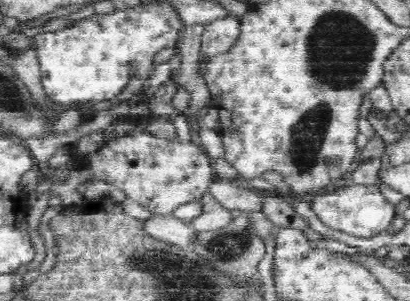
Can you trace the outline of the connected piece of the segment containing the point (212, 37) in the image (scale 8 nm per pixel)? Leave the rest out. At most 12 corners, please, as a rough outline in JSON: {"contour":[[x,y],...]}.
{"contour":[[237,16],[205,24],[200,61],[231,50],[241,30]]}

